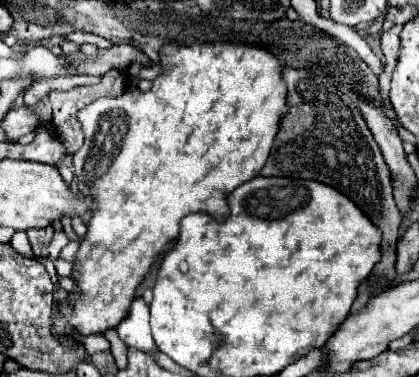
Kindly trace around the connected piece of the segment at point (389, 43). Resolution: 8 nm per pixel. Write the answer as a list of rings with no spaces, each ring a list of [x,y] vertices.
[[[394,26],[394,28],[390,28],[388,32],[382,32],[382,38],[380,38],[380,46],[382,46],[384,58],[386,58],[384,72],[382,72],[382,76],[380,76],[380,84],[382,84],[382,96],[384,96],[384,98],[388,98],[392,70],[394,70],[394,64],[396,64],[396,60],[398,60],[398,46],[400,46],[398,34],[400,34],[400,30],[402,30],[400,26]]]

